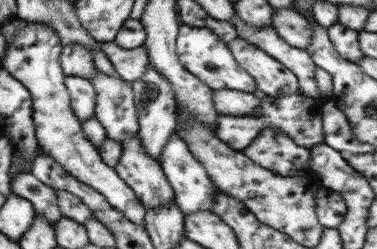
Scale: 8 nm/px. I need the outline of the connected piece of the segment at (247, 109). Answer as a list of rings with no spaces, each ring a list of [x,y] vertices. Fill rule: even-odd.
[[[218,89],[214,90],[213,94],[214,108],[218,110],[219,115],[244,116],[258,114],[260,99],[253,92]]]

